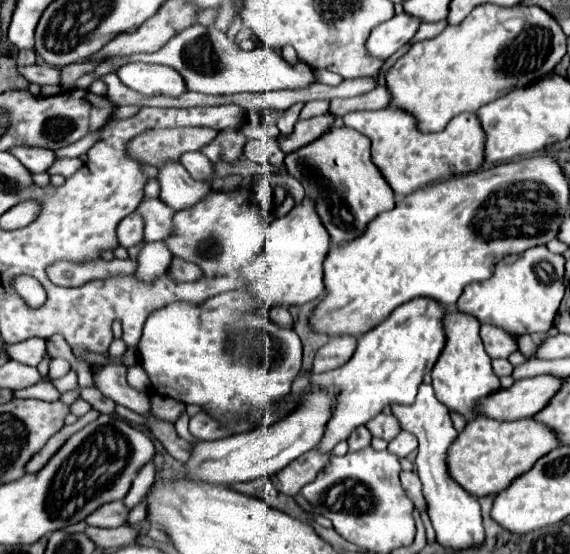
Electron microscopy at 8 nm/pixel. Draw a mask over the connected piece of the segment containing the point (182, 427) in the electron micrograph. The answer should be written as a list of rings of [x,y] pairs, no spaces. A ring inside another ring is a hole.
[[[186,412],[182,413],[179,419],[174,424],[175,430],[181,438],[184,438],[186,441],[191,444],[194,443],[194,437],[189,432],[189,416]]]

